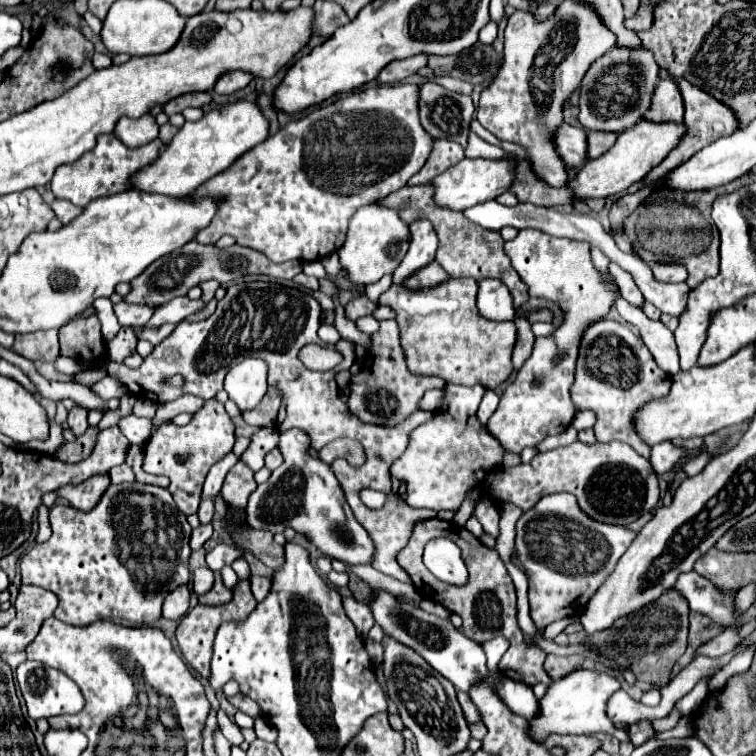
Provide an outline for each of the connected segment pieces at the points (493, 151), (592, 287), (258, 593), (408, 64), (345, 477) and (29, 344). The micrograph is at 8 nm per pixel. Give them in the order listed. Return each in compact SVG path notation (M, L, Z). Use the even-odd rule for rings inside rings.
M470 132L468 144L465 149L467 158L485 158L485 159L516 159L517 156L512 153L506 153L501 148L491 145L479 138L475 133Z
M523 228L513 240L505 242L505 252L521 280L527 284L529 296L559 302L565 312L565 322L553 336L535 340L531 358L517 372L515 382L507 386L495 414L487 422L489 432L503 444L503 448L519 454L525 446L535 446L543 438L561 434L569 428L575 416L569 388L573 384L581 334L591 322L609 312L615 296L613 288L593 266L587 242L555 238L535 228Z
M251 576L251 592L253 592L253 596L255 596L257 602L261 602L267 596L269 588L271 588L271 580L269 578Z
M417 54L417 56L411 56L411 58L405 58L405 60L395 60L395 62L389 62L381 72L379 72L379 78L377 82L379 84L399 84L403 82L407 76L415 74L421 66L427 64L427 56L425 54Z
M239 282L227 288L225 298L219 300L217 310L207 320L177 324L177 328L159 346L153 348L153 352L143 360L139 368L129 368L123 362L109 362L107 374L121 380L133 396L147 398L157 404L173 402L183 394L193 394L203 400L209 400L219 390L223 390L225 374L237 360L243 360L245 356L263 358L267 362L269 386L277 388L283 394L283 406L279 410L279 420L277 420L279 430L283 430L283 426L303 428L309 434L311 446L315 450L321 450L327 442L337 438L355 438L361 442L365 450L365 464L361 468L351 468L345 460L335 460L331 468L345 490L345 498L357 522L369 532L371 540L375 542L375 554L371 566L387 576L411 584L411 578L397 564L395 558L399 550L407 546L415 522L435 518L437 512L409 508L403 500L399 500L397 494L391 494L389 466L395 458L403 454L411 430L415 430L415 426L421 426L423 422L433 418L433 414L415 412L395 428L365 424L355 416L351 416L347 404L339 400L335 374L341 370L349 370L351 364L355 362L355 344L341 338L335 344L335 348L339 348L339 352L343 354L343 362L327 372L309 370L297 358L299 350L305 344L321 344L317 336L319 324L321 324L321 306L311 294L305 294L297 288L289 288L283 284L273 284L273 282ZM173 374L185 376L183 388L173 388L165 384L165 380ZM361 488L373 488L389 494L387 504L381 510L369 510L359 500Z
M39 330L31 334L17 334L13 350L33 362L55 362L59 356L57 330Z

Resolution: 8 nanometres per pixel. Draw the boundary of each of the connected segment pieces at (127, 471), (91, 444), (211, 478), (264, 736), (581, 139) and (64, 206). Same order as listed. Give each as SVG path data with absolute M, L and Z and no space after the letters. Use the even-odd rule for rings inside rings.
M125 462L119 464L119 466L115 466L115 468L111 468L111 470L109 470L109 478L111 478L111 484L121 484L121 482L135 484L135 482L137 482L131 466L127 466Z
M89 426L87 432L83 434L83 438L77 438L71 444L63 444L59 448L59 454L51 454L51 456L61 462L67 462L67 464L79 464L91 456L91 450L95 448L95 442L97 442L97 434L99 434L99 428Z
M227 454L219 464L215 464L215 466L211 468L211 472L207 474L205 486L203 486L203 500L207 500L207 498L211 498L211 496L215 496L215 494L221 492L221 484L223 484L223 480L225 480L229 468L235 466L237 460L239 460L239 458L237 458L235 454Z
M257 718L255 720L255 734L257 734L257 738L259 740L265 740L265 742L275 742L275 738L277 738L277 730L275 730L275 726L271 726L271 722L267 722L265 718Z
M561 124L555 134L555 146L567 166L579 168L587 160L587 134L583 128Z
M53 200L51 204L55 216L61 220L61 224L69 224L75 216L79 216L79 212L83 212L83 208L67 202L67 200Z

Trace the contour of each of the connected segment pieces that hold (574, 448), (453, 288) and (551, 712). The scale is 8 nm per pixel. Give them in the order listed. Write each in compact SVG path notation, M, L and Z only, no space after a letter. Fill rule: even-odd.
M573 442L565 448L537 454L529 464L489 472L485 490L489 490L497 502L513 502L521 510L533 508L547 494L569 492L577 496L579 506L591 518L623 526L635 522L641 514L651 512L661 498L657 474L653 472L649 460L625 442L595 442L591 446Z
M451 278L435 288L417 292L393 284L381 294L379 304L391 306L397 314L401 346L413 374L439 376L447 384L481 384L485 388L495 388L511 376L511 350L517 336L515 324L485 320L477 312L475 296L477 280L473 278Z
M575 670L565 678L553 682L547 694L539 700L539 718L529 720L529 738L535 742L545 742L551 734L597 734L609 732L619 734L613 728L611 720L605 714L607 698L619 690L619 680L607 672L593 672L593 670ZM603 704L603 706L601 706Z

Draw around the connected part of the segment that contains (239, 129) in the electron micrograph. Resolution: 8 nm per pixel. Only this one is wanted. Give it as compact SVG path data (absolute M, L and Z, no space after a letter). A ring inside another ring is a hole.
M237 100L217 106L197 122L185 122L183 128L167 144L155 162L137 170L129 182L131 188L143 192L159 192L167 196L187 196L217 172L229 168L241 154L257 146L269 136L269 122L257 104Z

